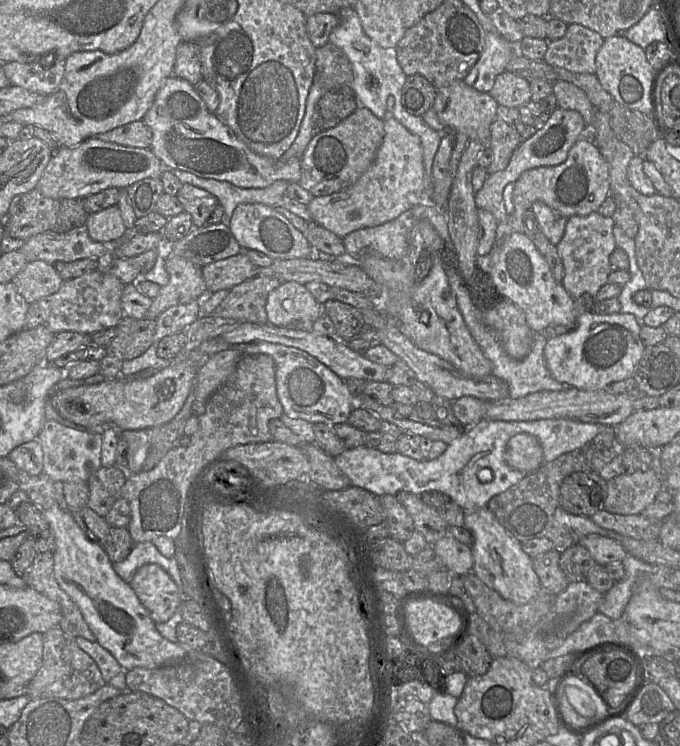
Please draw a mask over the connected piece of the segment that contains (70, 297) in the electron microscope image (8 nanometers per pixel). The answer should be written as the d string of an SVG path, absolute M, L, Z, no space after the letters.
M99 268L64 281L56 293L37 303L43 312L44 324L54 334L71 331L92 336L99 331L116 328L121 322L121 296L124 288L120 279Z

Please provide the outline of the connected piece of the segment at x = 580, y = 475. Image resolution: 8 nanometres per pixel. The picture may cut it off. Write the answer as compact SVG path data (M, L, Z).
M574 472L562 481L559 504L567 513L591 517L604 509L606 495L607 481L598 473Z

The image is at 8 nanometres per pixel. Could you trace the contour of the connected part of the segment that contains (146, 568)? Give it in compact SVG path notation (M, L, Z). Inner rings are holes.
M157 564L143 565L129 585L156 624L167 622L183 602L183 592Z

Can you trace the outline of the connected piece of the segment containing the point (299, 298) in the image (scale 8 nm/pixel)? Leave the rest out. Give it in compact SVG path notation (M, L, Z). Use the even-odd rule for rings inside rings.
M283 282L271 291L266 302L268 323L277 327L313 325L322 313L322 306L305 285Z

